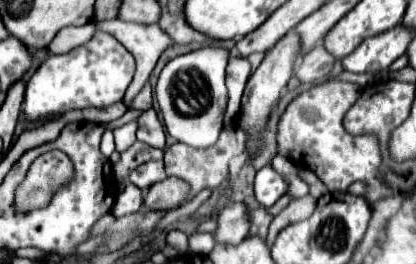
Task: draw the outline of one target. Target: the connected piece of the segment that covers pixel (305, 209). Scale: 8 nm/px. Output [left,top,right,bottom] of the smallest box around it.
[266,196,316,248]

